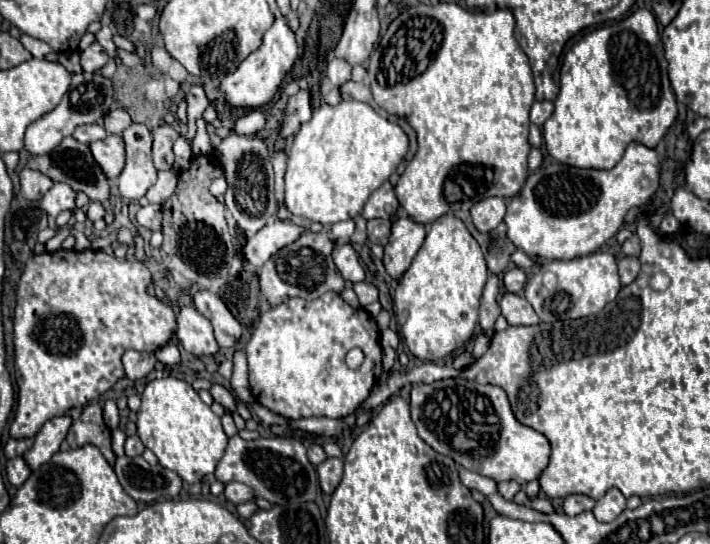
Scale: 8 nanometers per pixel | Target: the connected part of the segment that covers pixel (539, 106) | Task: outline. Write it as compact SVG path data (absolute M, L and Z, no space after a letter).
M535 102L533 106L531 106L531 122L533 124L537 124L539 128L543 126L543 122L549 118L553 114L553 104L551 102Z

